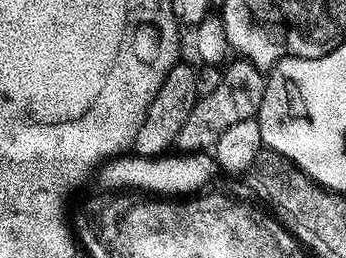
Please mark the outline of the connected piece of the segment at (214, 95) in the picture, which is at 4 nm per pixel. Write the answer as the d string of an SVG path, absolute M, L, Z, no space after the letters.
M234 60L225 66L219 86L211 94L199 96L192 109L188 111L184 127L180 127L180 135L176 135L174 140L175 146L182 153L213 150L216 139L220 139L220 135L228 131L232 123L251 120L257 114L262 95L266 91L266 77L263 70L258 69L252 62Z

